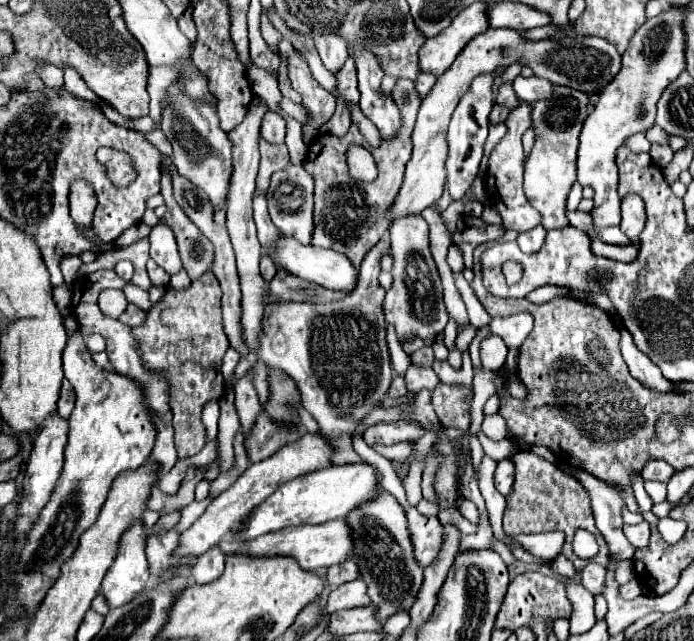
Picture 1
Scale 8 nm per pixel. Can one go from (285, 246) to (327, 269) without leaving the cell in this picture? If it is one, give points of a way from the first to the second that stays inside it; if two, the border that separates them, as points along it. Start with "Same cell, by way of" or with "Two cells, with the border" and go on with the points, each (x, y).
Same cell, by way of (303, 262)

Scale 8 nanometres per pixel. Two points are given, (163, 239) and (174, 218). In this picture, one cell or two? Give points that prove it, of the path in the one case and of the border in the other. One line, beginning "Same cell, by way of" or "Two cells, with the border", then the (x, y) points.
Two cells, with the border (162, 220), (172, 230), (172, 233), (175, 235), (177, 248), (182, 262), (182, 269)

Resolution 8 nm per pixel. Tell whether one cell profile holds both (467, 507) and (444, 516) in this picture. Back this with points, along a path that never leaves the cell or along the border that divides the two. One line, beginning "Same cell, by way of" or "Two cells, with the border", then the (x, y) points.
Two cells, with the border (458, 508), (459, 512), (469, 522), (477, 526)

